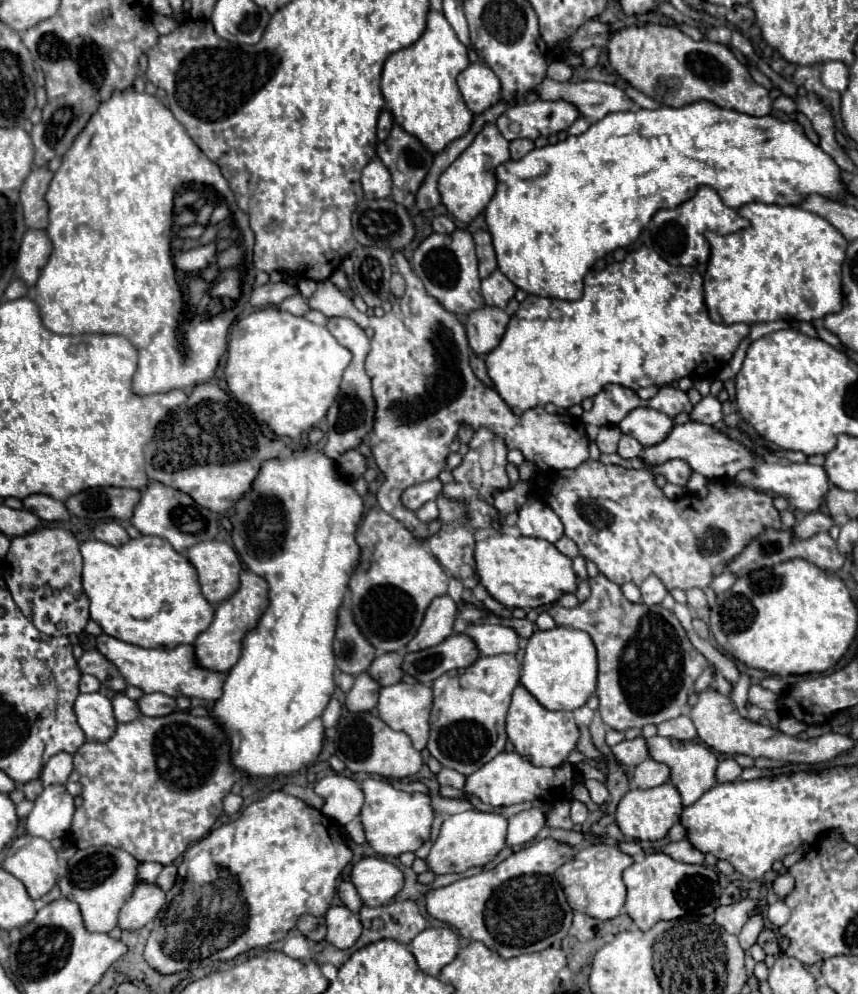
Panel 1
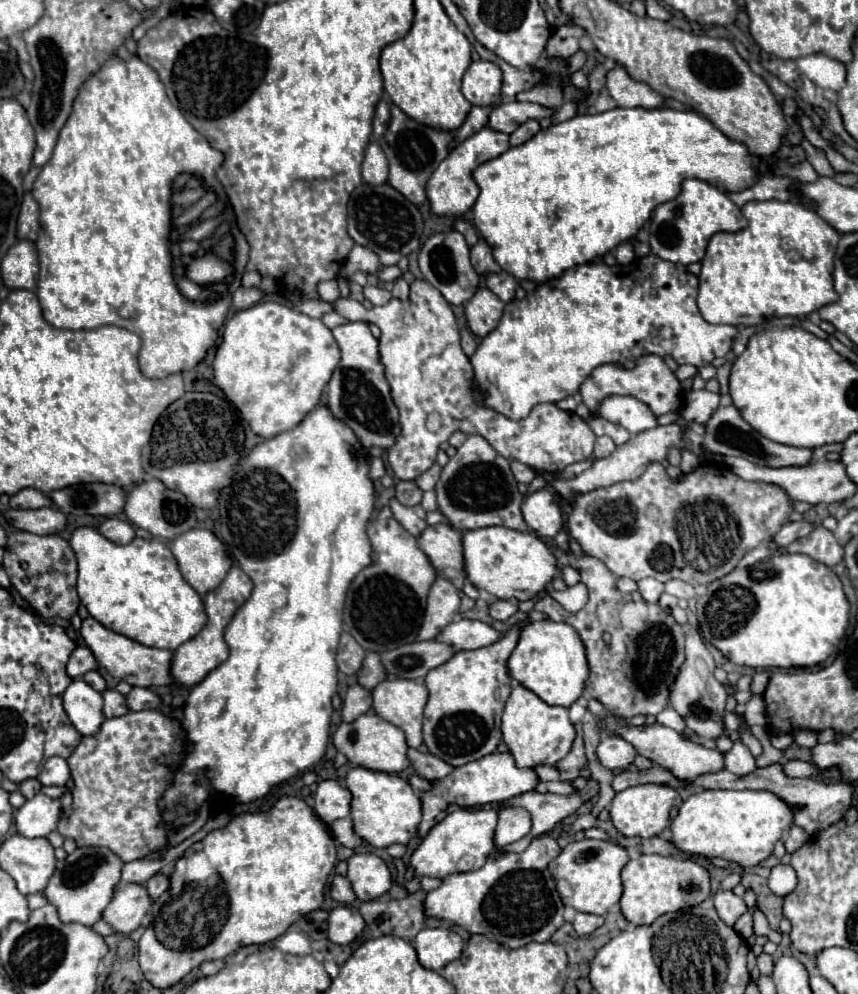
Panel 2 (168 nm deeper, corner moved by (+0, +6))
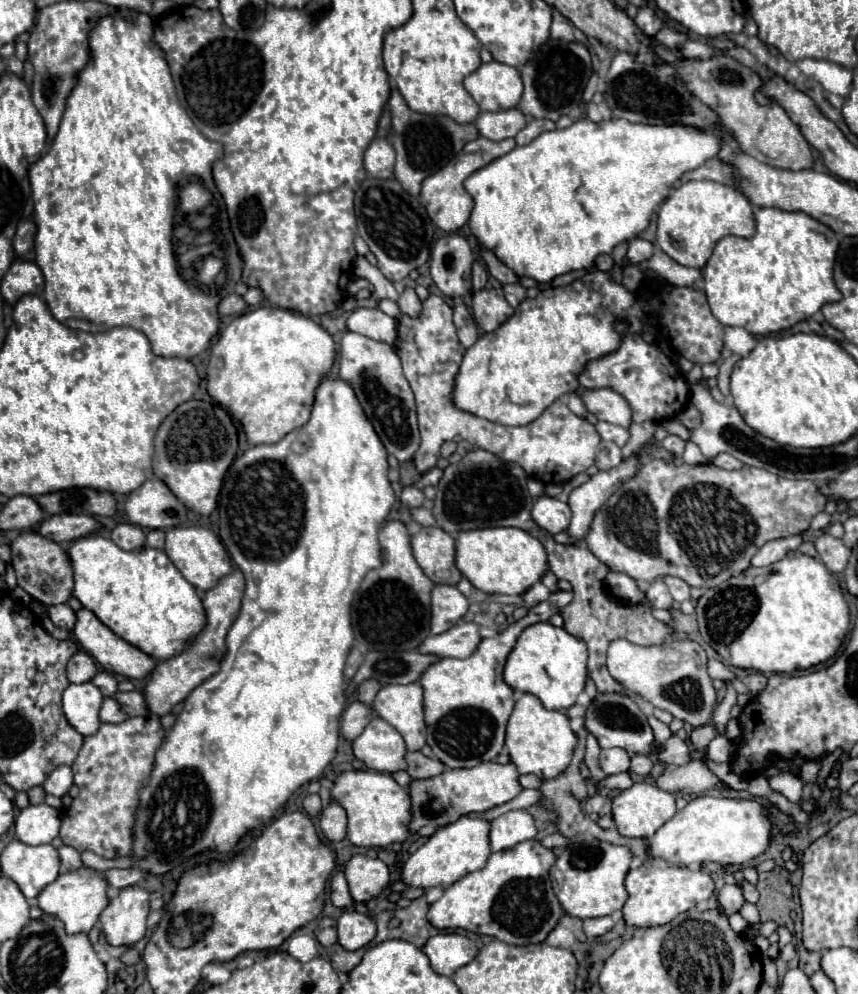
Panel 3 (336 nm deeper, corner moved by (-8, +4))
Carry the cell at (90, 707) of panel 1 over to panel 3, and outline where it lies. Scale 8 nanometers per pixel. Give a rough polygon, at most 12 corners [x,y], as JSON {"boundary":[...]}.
{"boundary":[[93,682],[63,692],[67,722],[83,736],[101,726],[103,694]]}

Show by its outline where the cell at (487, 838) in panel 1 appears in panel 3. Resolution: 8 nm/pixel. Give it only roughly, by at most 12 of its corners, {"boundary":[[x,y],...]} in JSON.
{"boundary":[[489,822],[437,830],[401,864],[401,882],[447,888],[481,870]]}

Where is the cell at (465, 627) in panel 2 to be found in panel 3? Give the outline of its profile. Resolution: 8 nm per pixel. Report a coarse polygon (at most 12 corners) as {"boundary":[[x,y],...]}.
{"boundary":[[461,622],[427,636],[417,652],[437,658],[467,658],[481,636],[477,624]]}

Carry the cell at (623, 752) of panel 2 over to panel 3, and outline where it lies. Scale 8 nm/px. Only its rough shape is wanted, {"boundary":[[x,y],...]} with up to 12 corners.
{"boundary":[[623,748],[599,754],[607,776],[627,772],[631,758]]}

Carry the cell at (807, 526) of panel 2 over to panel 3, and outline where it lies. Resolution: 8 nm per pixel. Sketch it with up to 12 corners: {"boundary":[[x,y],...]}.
{"boundary":[[801,536],[769,540],[751,566],[769,566],[797,550]]}

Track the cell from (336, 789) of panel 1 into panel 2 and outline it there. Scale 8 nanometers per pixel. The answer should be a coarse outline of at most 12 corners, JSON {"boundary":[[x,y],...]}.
{"boundary":[[339,780],[315,790],[315,812],[331,824],[349,816],[353,796]]}

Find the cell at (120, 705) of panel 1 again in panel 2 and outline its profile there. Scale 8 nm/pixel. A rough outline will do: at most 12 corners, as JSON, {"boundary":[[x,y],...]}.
{"boundary":[[105,690],[105,718],[129,712],[125,696],[117,690]]}

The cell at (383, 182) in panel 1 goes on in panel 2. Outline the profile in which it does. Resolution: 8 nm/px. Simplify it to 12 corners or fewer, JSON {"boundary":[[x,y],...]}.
{"boundary":[[369,144],[363,180],[371,186],[387,182],[389,166],[379,144]]}

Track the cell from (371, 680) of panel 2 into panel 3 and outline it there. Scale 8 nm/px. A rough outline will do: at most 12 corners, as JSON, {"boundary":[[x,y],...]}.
{"boundary":[[365,680],[357,686],[357,696],[363,704],[373,704],[379,682]]}

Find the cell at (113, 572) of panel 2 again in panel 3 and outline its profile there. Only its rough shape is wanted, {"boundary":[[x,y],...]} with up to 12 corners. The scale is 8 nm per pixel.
{"boundary":[[95,534],[67,550],[73,596],[155,662],[205,626],[163,550]]}

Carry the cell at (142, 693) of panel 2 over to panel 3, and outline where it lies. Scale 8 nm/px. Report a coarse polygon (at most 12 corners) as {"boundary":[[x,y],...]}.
{"boundary":[[137,690],[115,692],[129,718],[147,714],[145,698]]}

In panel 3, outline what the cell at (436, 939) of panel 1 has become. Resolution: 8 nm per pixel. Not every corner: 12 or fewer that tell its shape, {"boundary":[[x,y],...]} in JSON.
{"boundary":[[437,934],[423,952],[437,974],[451,976],[477,956],[473,940]]}

